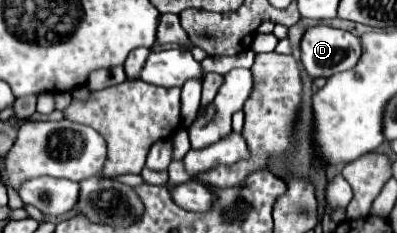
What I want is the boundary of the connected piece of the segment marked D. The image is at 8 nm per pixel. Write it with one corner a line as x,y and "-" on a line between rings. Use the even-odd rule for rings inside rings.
325,24
309,28
301,40
301,62
307,70
307,74
313,78
319,78
319,76
329,78
337,72
351,70
359,62
361,52
363,52
361,40
355,34
351,34
347,30
337,30
337,28
325,26

